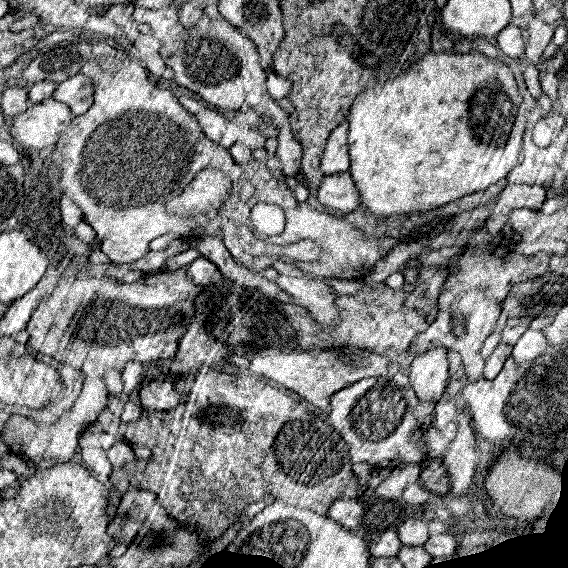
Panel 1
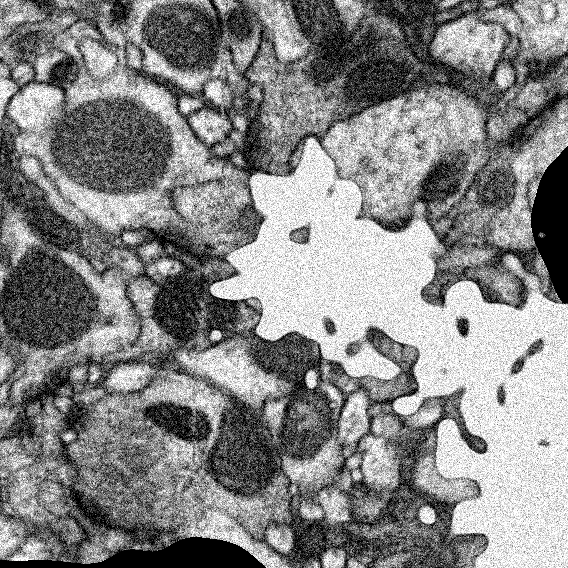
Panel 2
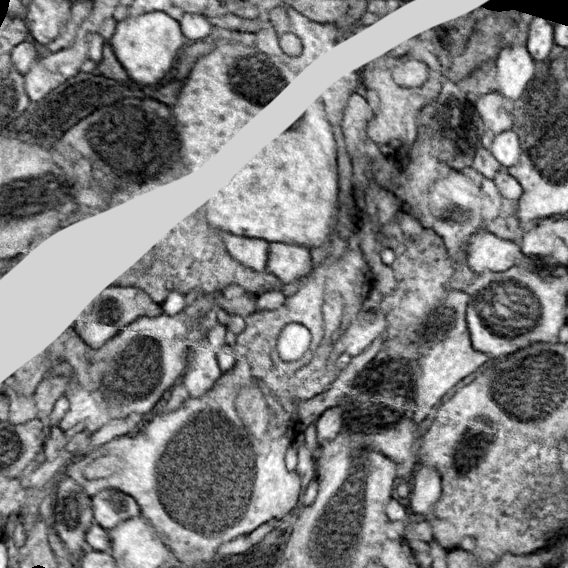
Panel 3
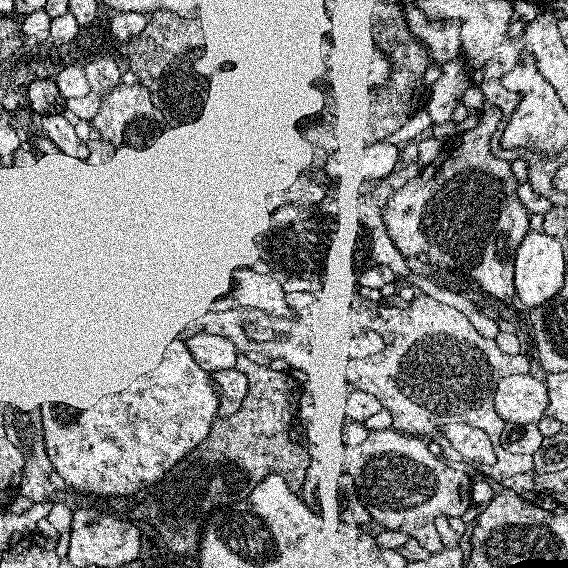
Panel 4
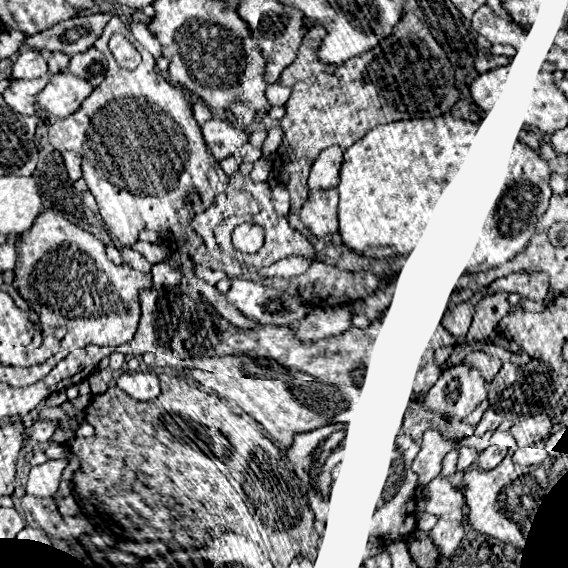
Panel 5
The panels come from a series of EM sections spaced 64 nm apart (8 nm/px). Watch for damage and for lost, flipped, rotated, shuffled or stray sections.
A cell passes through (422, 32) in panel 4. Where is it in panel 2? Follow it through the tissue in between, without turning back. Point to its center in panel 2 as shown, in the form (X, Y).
(61, 471)

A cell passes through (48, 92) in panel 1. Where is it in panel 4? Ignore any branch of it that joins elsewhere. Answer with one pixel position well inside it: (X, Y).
(549, 426)

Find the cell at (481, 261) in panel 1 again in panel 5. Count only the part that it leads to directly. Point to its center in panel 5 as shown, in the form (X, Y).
(489, 368)

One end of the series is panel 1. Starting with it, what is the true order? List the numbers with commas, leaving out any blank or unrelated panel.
1, 3, 5, 2, 4

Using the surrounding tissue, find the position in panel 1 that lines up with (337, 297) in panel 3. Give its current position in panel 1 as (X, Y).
(324, 250)

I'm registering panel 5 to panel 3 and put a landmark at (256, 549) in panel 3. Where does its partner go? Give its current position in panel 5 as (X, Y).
(72, 191)

